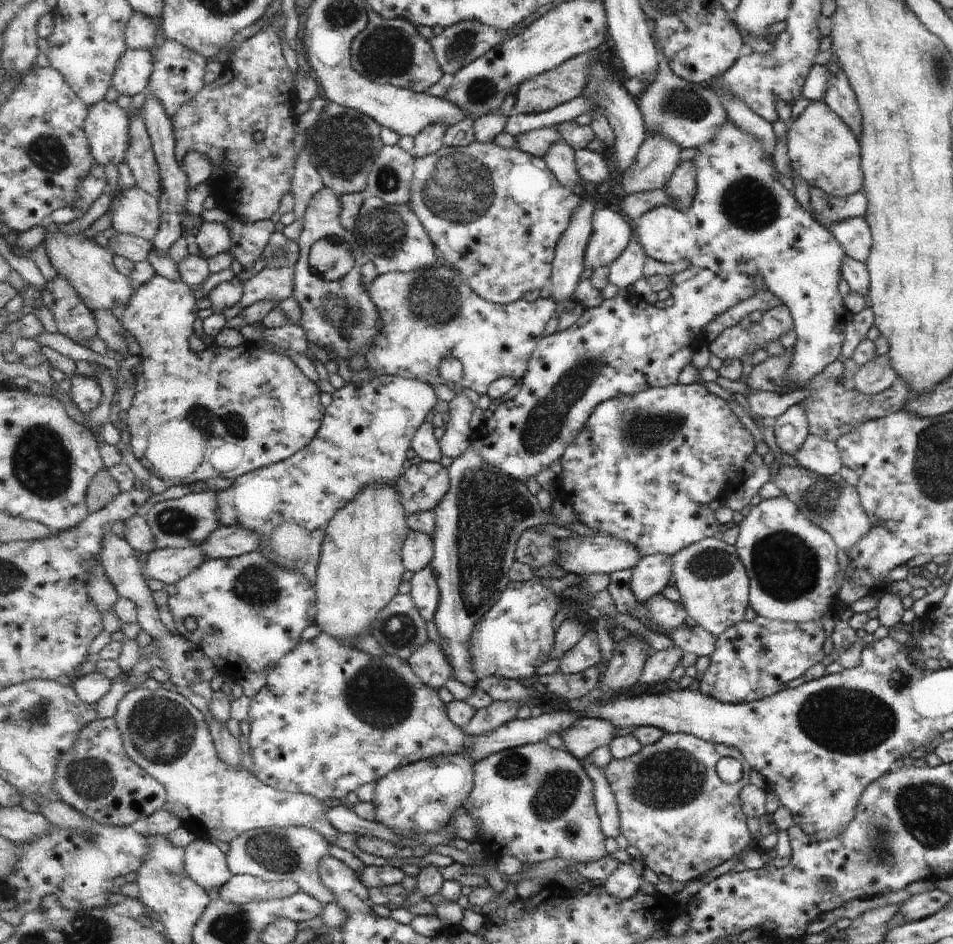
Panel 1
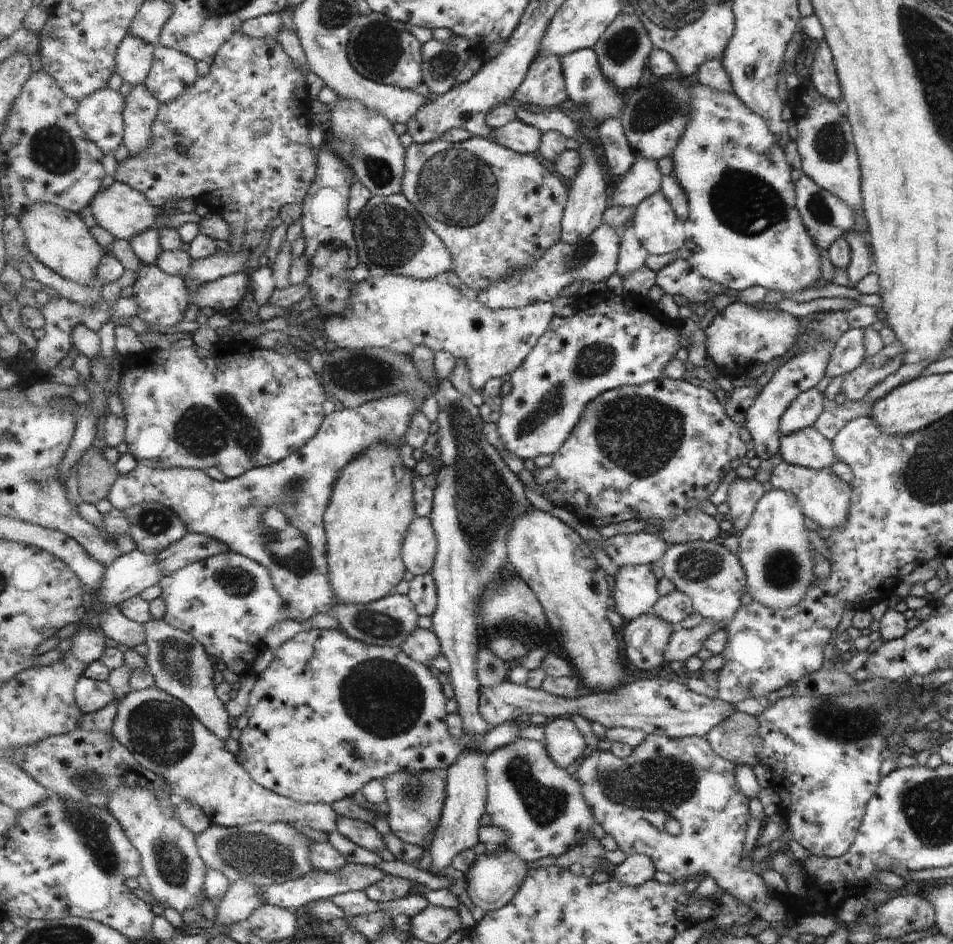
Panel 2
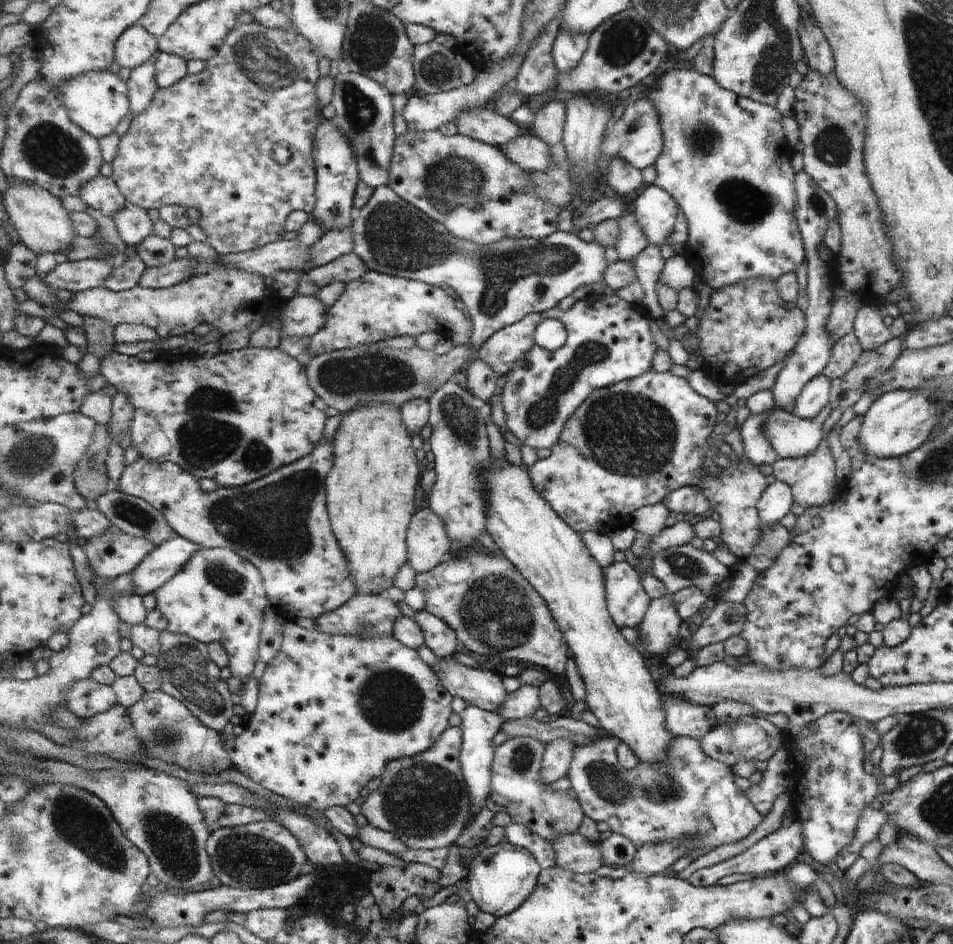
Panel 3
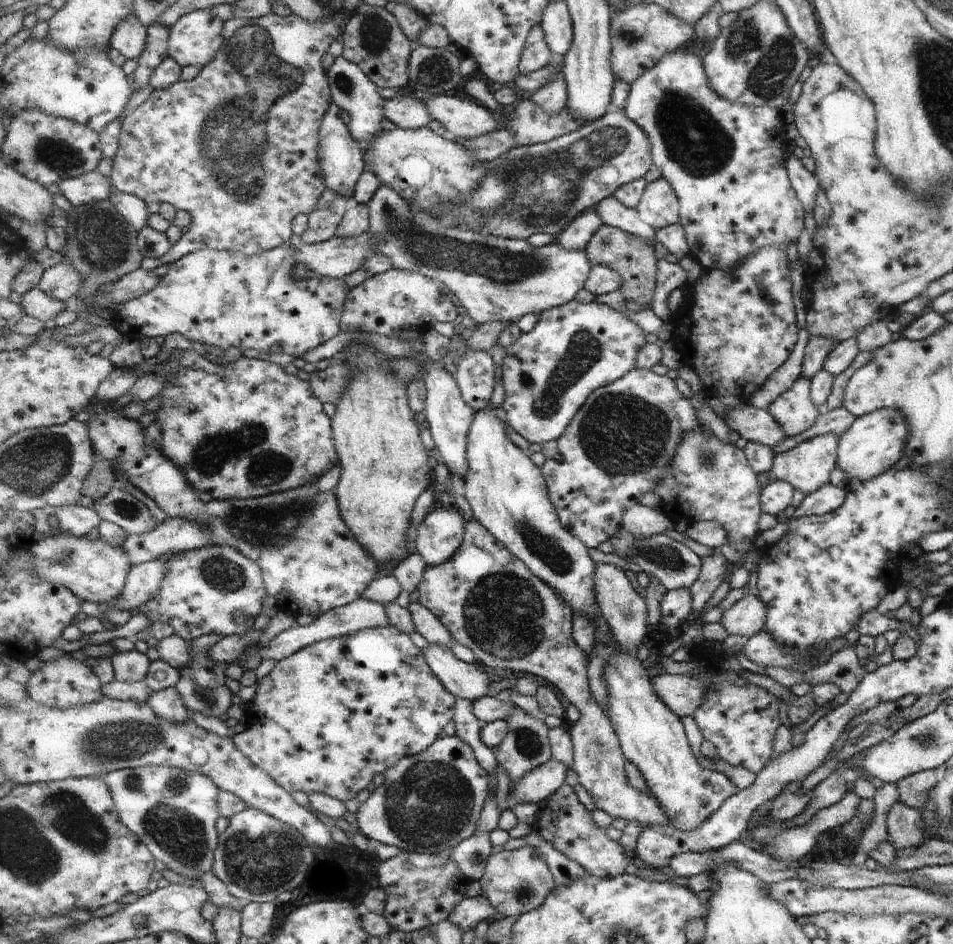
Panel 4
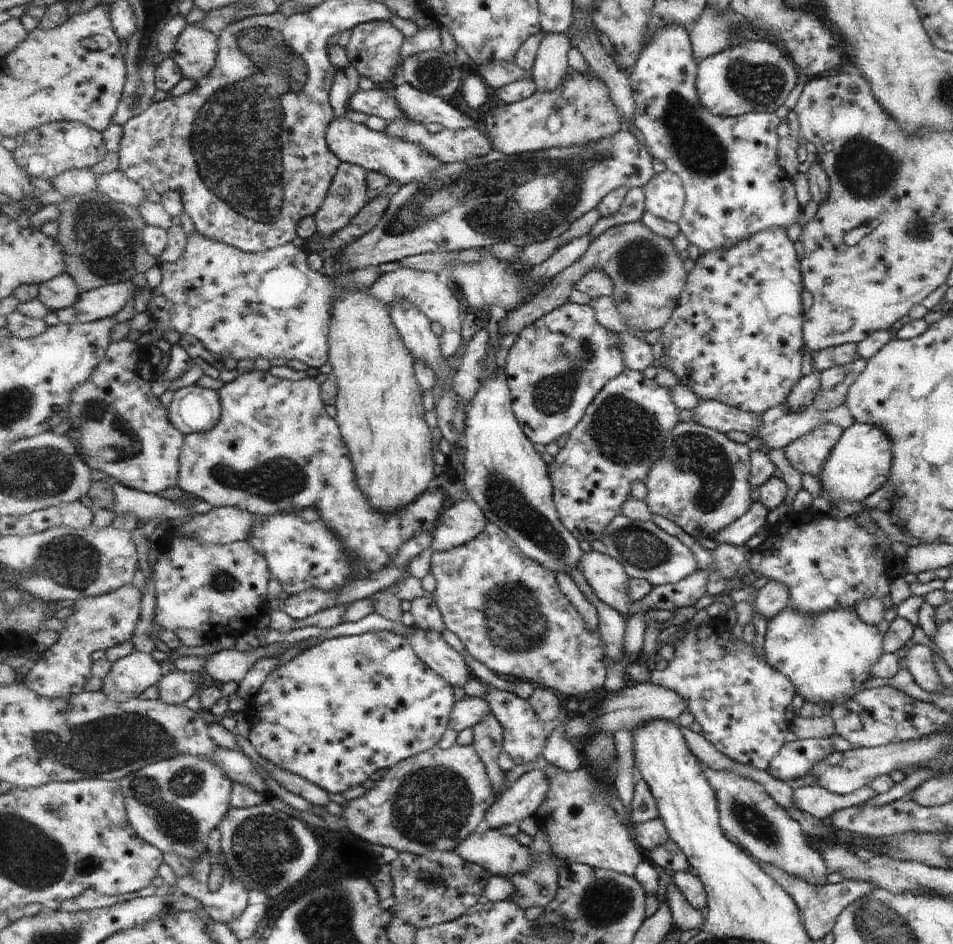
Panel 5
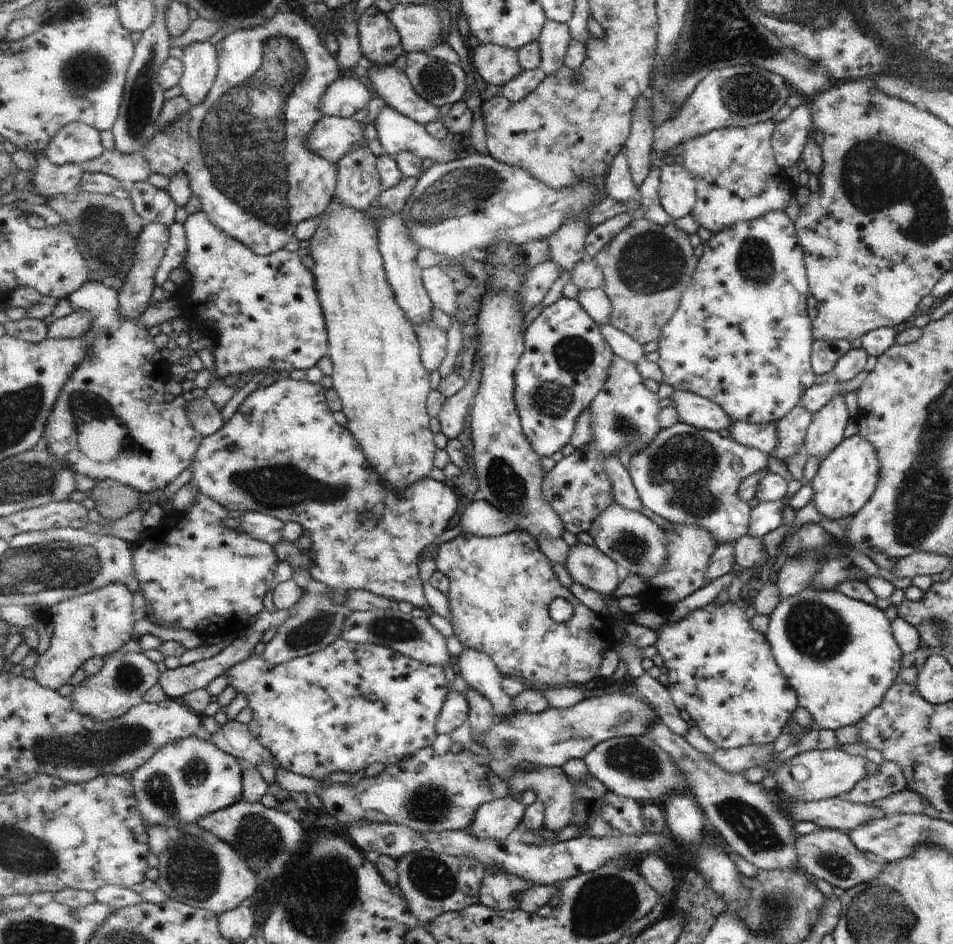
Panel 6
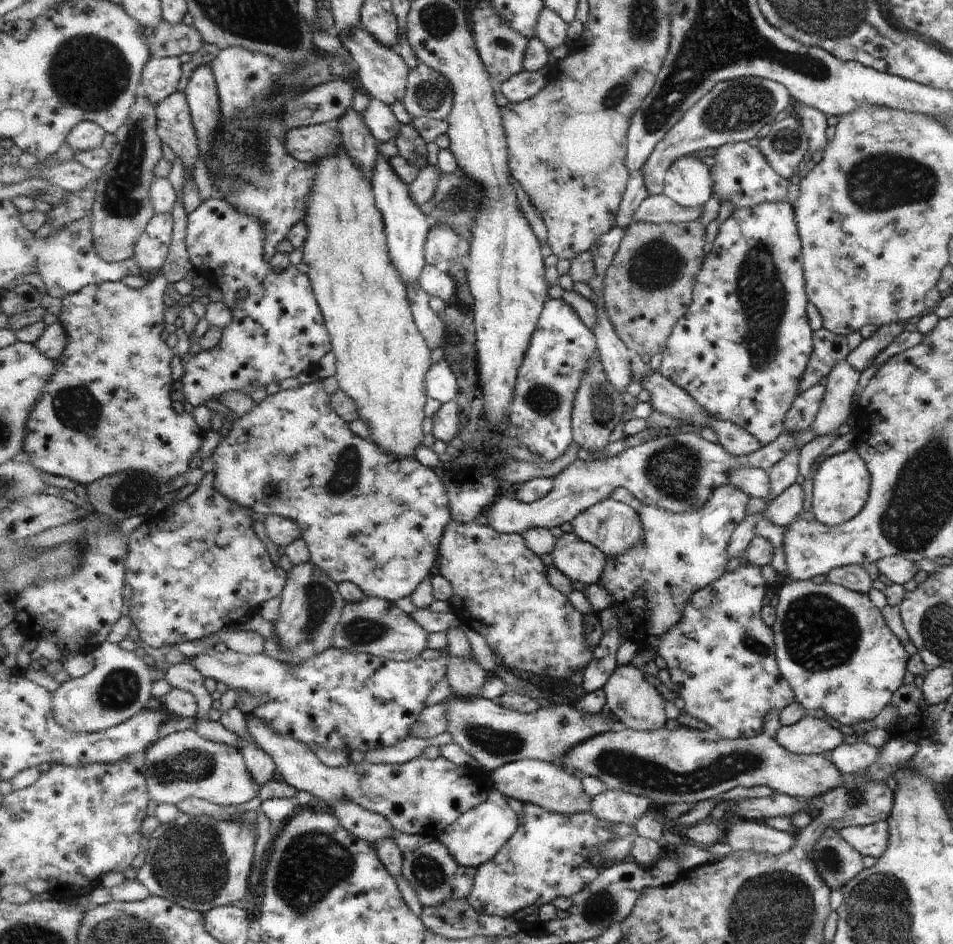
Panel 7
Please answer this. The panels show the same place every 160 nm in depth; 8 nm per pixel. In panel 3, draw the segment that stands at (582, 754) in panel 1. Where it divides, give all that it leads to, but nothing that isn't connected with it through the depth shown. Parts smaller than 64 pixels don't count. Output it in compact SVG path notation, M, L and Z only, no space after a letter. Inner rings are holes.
M557 739L546 743L546 753L542 762L542 781L548 785L568 776L574 757L573 741Z

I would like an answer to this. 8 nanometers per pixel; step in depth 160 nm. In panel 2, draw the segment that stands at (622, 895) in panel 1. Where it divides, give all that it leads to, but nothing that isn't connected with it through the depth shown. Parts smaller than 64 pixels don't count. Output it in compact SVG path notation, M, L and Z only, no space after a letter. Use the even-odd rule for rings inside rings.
M634 854L628 856L623 864L615 868L611 877L627 883L629 886L639 886L655 878L657 870L654 860L651 860L649 856Z

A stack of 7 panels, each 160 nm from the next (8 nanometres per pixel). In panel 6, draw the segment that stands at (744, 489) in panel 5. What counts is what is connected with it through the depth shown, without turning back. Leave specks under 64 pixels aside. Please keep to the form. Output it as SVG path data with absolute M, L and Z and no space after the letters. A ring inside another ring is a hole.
M677 422L672 427L661 429L658 432L658 436L655 437L645 449L639 451L636 455L632 455L630 465L628 466L628 471L630 472L632 481L634 482L635 488L637 488L638 493L640 494L644 506L655 512L655 514L665 518L665 520L669 522L686 525L697 525L698 527L708 530L710 535L713 536L714 540L720 545L723 543L735 543L742 536L749 535L752 520L752 509L751 506L749 506L749 504L747 504L747 502L740 497L738 492L741 483L747 477L756 475L760 471L767 469L767 466L769 466L769 455L766 452L751 447L746 447L731 437L725 438L725 436L721 436L721 434L718 434L716 431L700 429L696 426L688 425L687 423Z

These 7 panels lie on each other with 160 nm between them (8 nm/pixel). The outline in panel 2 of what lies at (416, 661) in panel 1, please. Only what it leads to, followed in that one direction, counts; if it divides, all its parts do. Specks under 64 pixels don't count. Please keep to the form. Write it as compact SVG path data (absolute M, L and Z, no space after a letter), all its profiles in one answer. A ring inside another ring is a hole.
M417 628L400 647L411 658L428 667L442 653L439 637L434 630Z

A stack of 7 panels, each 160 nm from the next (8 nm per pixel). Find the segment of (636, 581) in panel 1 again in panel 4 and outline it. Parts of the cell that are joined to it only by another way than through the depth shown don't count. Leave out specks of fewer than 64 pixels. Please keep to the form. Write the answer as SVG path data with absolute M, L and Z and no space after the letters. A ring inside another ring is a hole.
M599 563L595 571L596 598L600 611L612 626L612 633L618 640L621 649L630 653L632 657L639 658L639 646L643 638L647 636L648 606L646 599L637 594L633 584L629 582L629 576L616 565Z

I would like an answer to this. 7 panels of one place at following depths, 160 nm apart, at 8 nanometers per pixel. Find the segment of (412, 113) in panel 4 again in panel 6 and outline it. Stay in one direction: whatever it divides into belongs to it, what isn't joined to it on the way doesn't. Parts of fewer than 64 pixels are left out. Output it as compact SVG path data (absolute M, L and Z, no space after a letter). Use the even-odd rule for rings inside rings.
M340 76L323 93L319 110L323 117L350 119L357 110L365 108L371 100L371 91L357 78Z

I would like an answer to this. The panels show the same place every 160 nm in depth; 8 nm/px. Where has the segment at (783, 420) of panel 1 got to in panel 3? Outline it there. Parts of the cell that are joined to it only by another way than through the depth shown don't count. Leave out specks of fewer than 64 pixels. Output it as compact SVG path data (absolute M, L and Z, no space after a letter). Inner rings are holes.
M821 375L813 377L793 403L791 414L802 419L812 419L828 404L830 380Z

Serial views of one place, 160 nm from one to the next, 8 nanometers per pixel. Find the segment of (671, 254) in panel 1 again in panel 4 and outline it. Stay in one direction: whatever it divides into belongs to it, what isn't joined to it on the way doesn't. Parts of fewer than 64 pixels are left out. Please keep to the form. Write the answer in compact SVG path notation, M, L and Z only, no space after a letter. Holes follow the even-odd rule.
M660 178L648 183L636 209L640 217L655 230L681 222L679 197L667 179Z

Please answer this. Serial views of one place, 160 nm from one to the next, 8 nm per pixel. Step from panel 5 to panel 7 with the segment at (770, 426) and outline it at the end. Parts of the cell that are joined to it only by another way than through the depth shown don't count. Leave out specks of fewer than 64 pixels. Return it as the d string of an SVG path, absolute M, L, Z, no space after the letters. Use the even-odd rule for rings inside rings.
M715 419L711 420L709 427L717 434L718 443L735 456L749 455L763 447L755 436L733 422Z

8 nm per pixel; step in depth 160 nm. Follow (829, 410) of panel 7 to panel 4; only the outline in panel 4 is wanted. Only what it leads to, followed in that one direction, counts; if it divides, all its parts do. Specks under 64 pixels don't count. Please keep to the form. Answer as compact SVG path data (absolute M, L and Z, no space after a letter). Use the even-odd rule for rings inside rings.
M832 433L817 435L799 442L795 447L773 454L771 474L774 479L790 482L792 487L801 490L804 495L812 493L829 480L831 470L836 467L838 437Z

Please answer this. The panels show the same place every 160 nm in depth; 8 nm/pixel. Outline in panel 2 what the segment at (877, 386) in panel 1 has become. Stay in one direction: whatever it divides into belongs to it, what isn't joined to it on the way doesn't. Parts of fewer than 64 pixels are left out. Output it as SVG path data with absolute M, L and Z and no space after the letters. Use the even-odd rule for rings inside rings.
M897 339L883 345L877 354L866 356L857 368L842 376L839 392L843 394L844 400L861 400L869 389L893 374L903 364L903 356L904 348Z

